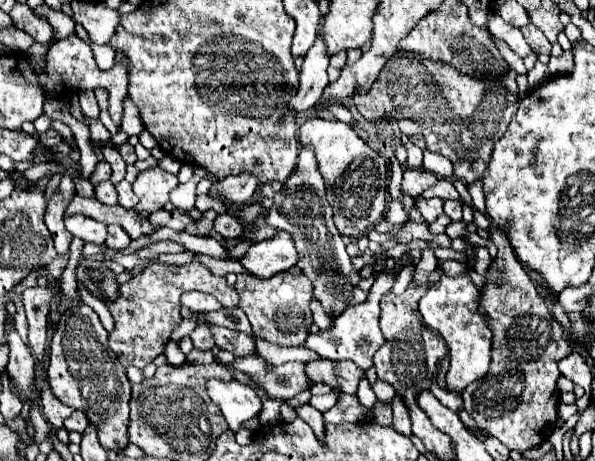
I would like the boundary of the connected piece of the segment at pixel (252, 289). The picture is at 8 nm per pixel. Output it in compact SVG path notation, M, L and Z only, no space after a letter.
M284 272L266 280L258 280L250 274L238 274L236 290L240 294L240 308L246 312L254 336L278 346L298 346L306 340L308 326L312 324L312 288L306 276L292 276Z

